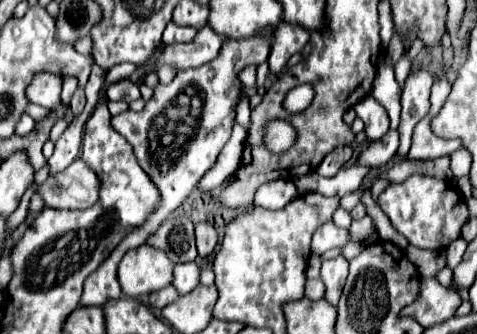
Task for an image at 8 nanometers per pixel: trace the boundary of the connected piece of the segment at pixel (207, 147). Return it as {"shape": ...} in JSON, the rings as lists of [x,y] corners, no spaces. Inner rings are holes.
{"shape":[[[273,36],[227,40],[217,58],[211,62],[177,72],[175,80],[167,86],[159,84],[141,112],[127,110],[119,116],[113,116],[111,126],[133,146],[141,168],[149,178],[153,178],[153,184],[157,184],[157,190],[161,192],[161,204],[147,216],[145,224],[141,224],[141,228],[133,228],[133,232],[129,232],[129,236],[125,236],[125,240],[121,240],[121,244],[105,258],[105,264],[101,264],[101,268],[97,268],[97,272],[85,280],[81,304],[103,306],[105,300],[121,296],[121,286],[117,280],[117,264],[121,262],[121,256],[127,250],[145,244],[159,224],[183,204],[183,200],[197,188],[197,182],[203,178],[203,174],[217,162],[221,148],[231,136],[241,86],[237,72],[249,64],[267,62],[271,42]]]}

